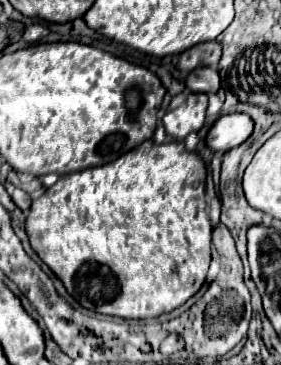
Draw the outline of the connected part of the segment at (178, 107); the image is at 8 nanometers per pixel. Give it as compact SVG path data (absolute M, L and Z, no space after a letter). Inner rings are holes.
M183 91L175 95L163 115L165 133L171 139L183 141L189 133L199 131L205 123L205 109L207 109L207 95L205 93L191 93Z

